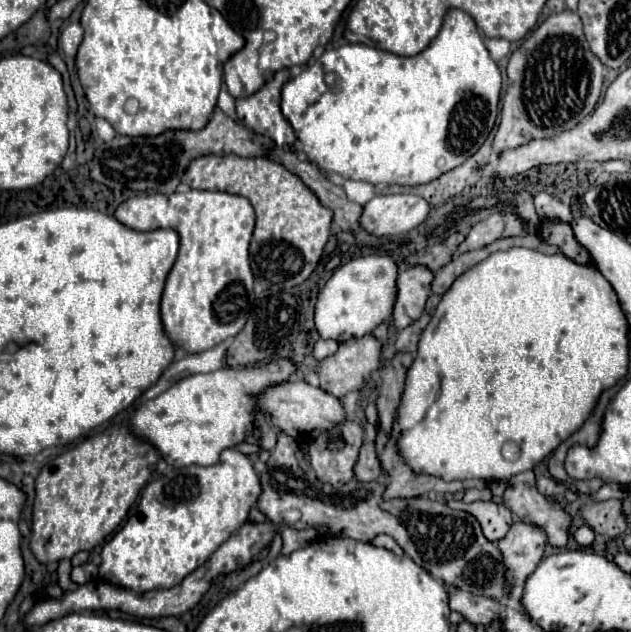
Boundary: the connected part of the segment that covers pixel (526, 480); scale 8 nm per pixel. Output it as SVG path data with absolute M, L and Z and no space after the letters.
M532 470L510 478L510 488L504 492L504 504L518 520L544 528L550 546L564 548L568 544L572 516L562 506L556 510L556 504L536 490Z

